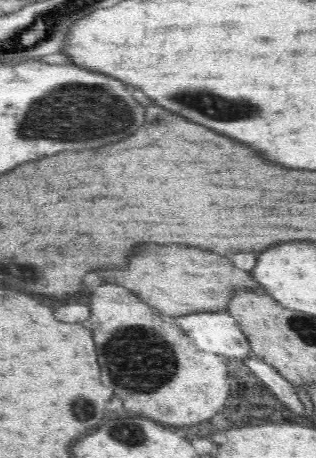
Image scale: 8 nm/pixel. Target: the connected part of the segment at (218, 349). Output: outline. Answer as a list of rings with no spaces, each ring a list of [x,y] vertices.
[[[194,312],[194,315],[174,317],[174,321],[198,343],[202,351],[236,357],[240,363],[252,355],[248,338],[227,312]]]

